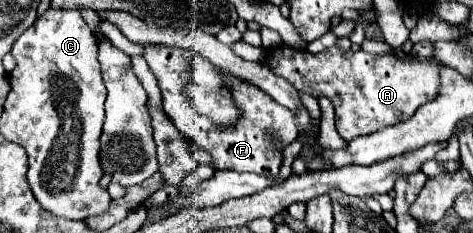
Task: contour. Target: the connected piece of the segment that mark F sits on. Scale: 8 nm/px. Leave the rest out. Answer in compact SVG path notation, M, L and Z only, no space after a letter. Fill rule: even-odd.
M145 45L145 61L149 63L151 71L155 73L161 93L163 93L163 109L167 117L173 121L173 125L181 131L183 137L193 139L203 151L207 151L213 159L215 169L221 171L247 171L247 173L257 173L265 177L277 177L279 165L281 165L281 151L275 151L275 139L281 143L281 147L287 147L291 141L297 139L297 123L295 123L295 113L289 113L289 109L277 105L267 93L257 89L255 85L235 81L235 103L243 109L241 121L229 129L229 131L217 131L215 125L193 111L189 105L183 89L189 81L189 61L197 53L177 49L177 47L163 47L163 45Z

